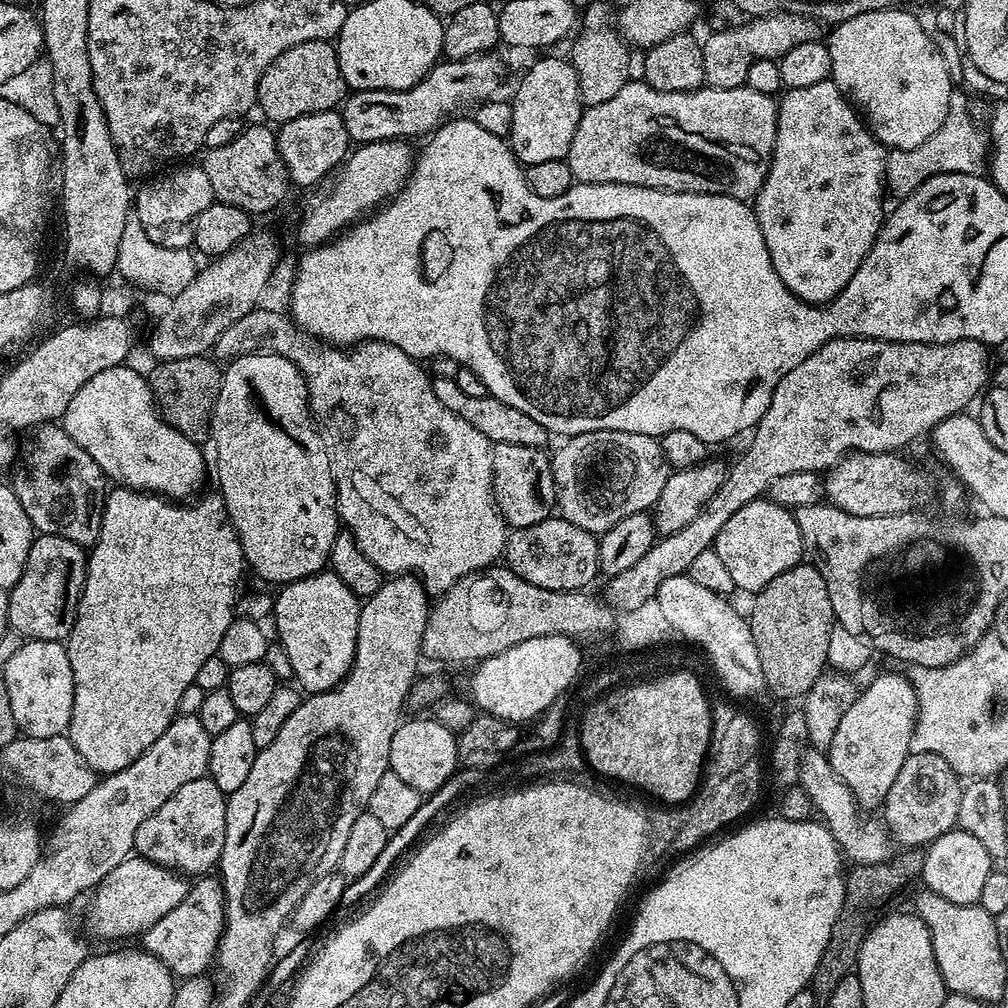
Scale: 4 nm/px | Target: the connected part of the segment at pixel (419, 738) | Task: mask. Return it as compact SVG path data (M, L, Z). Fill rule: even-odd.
M435 718L405 719L390 741L389 769L421 794L437 792L458 771L461 761L456 743L457 733L446 730L446 726L442 726Z

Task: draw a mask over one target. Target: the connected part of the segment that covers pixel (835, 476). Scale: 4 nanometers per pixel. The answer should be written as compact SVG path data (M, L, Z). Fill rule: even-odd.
M849 452L823 477L822 492L827 503L859 516L898 516L924 506L920 504L931 498L932 484L922 469L900 456L896 452Z

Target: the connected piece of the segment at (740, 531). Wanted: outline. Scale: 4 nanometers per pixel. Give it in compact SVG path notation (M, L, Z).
M767 498L746 502L742 510L737 510L726 521L726 526L718 530L714 547L726 571L734 577L737 589L750 594L762 591L778 574L801 563L806 556L802 530L798 530L793 509L784 508Z

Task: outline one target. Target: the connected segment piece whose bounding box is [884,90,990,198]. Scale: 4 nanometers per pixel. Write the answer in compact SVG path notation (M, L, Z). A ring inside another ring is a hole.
M953 90L950 94L949 109L938 132L927 138L913 149L893 148L888 153L884 180L889 193L903 198L920 185L922 181L943 172L954 174L981 175L990 164L990 136L983 127L976 125L972 117L972 108L968 105L968 96L962 90Z

